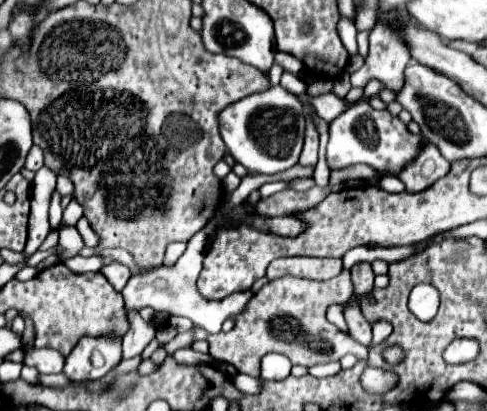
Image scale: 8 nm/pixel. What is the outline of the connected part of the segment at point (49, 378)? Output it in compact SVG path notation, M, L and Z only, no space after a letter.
M63 373L43 375L39 374L40 384L48 387L66 387L69 385L75 385L73 381L69 381Z

